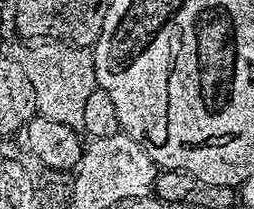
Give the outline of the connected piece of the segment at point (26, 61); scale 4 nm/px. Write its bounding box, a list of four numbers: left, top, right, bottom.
[21,40,97,127]

